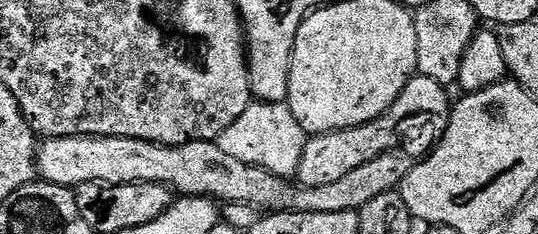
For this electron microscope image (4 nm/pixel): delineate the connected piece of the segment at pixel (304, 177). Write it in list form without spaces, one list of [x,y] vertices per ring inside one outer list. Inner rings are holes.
[[[419,75],[411,77],[402,95],[398,95],[398,99],[394,99],[392,106],[382,115],[378,115],[378,119],[362,123],[358,127],[346,127],[338,131],[309,136],[304,142],[302,163],[298,163],[295,180],[306,187],[323,187],[325,183],[334,183],[337,179],[342,179],[349,171],[354,171],[354,167],[362,167],[362,163],[370,163],[370,159],[378,159],[378,155],[395,153],[399,149],[413,159],[423,158],[444,138],[448,120],[452,118],[453,102],[448,101],[448,93],[449,90],[434,83],[434,79],[426,79]]]

